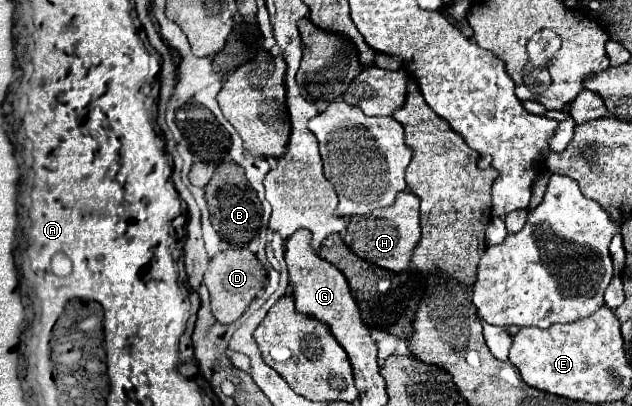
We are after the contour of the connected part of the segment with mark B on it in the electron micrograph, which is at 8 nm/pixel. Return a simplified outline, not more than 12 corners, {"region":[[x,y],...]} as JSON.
{"region":[[240,165],[204,187],[210,221],[232,247],[258,235],[262,205]]}

